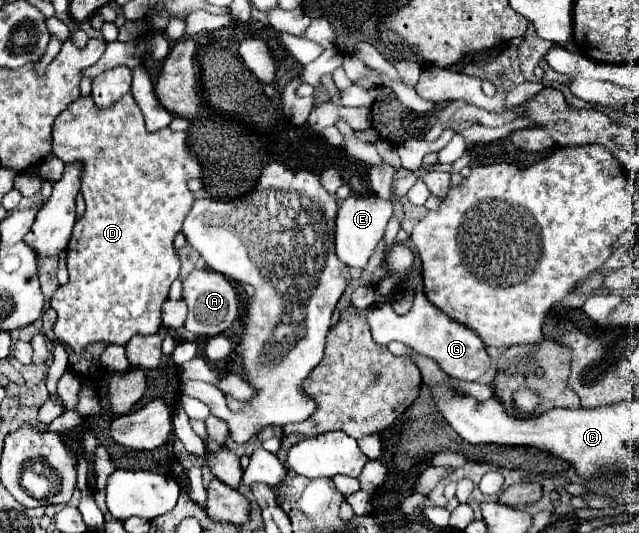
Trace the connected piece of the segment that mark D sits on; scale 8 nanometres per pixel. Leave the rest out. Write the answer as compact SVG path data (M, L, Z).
M128 93L106 111L98 111L92 97L78 97L56 117L52 137L52 153L64 163L70 161L70 145L76 145L72 161L84 163L80 193L86 201L86 213L76 221L68 243L70 281L64 287L58 287L50 301L58 313L52 329L54 337L72 351L84 351L86 345L94 341L126 345L134 335L158 333L162 327L160 307L168 299L172 281L180 273L180 259L174 253L172 241L182 229L182 221L194 201L186 183L188 179L202 175L200 163L188 151L188 133L174 133L170 129L148 133L144 117Z

